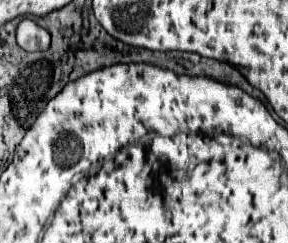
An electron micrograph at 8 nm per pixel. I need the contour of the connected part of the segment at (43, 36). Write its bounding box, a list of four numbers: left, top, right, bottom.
[17,18,49,52]

